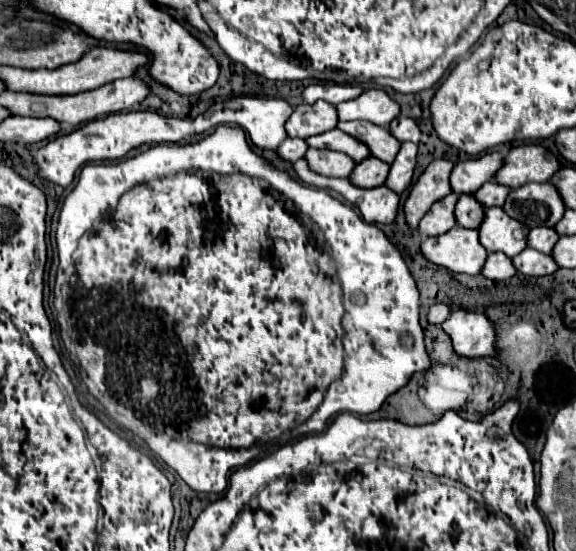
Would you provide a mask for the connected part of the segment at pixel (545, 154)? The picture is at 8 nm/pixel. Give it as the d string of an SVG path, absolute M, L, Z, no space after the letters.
M524 144L504 156L504 164L496 172L494 182L508 188L518 188L528 182L548 182L558 168L560 162L552 152L536 144Z

